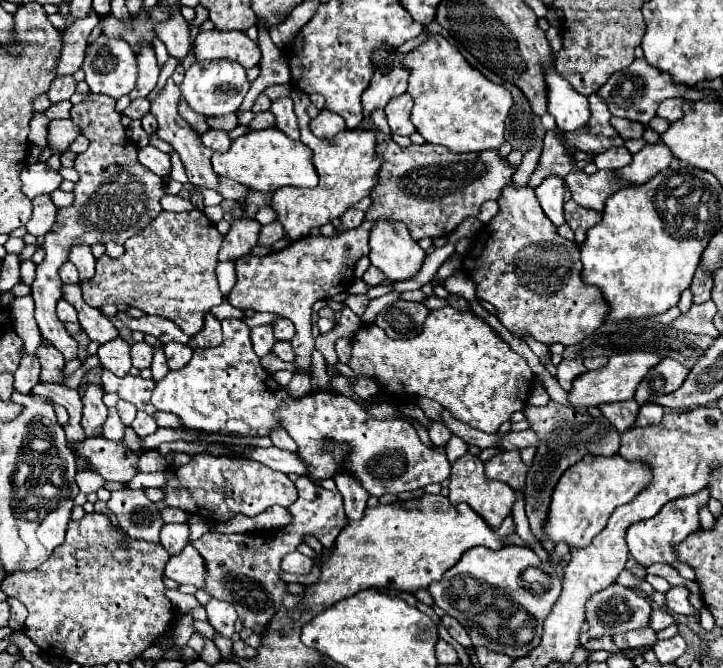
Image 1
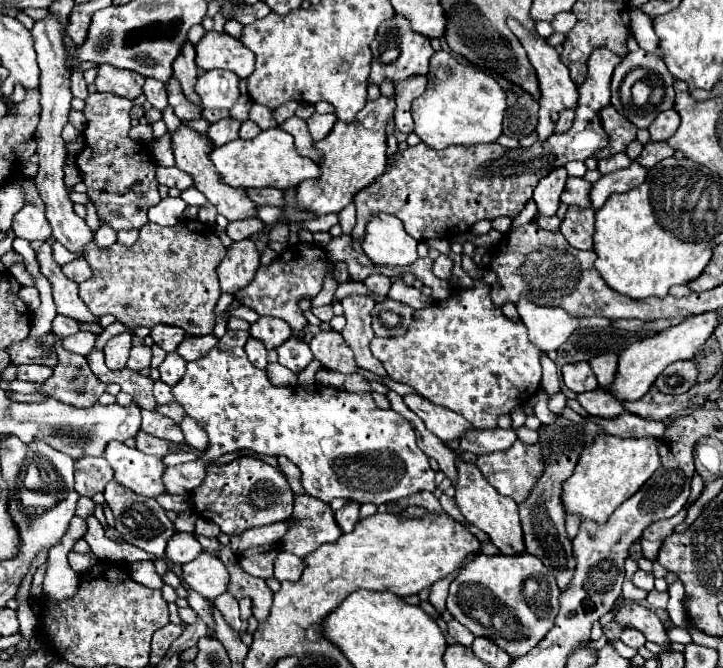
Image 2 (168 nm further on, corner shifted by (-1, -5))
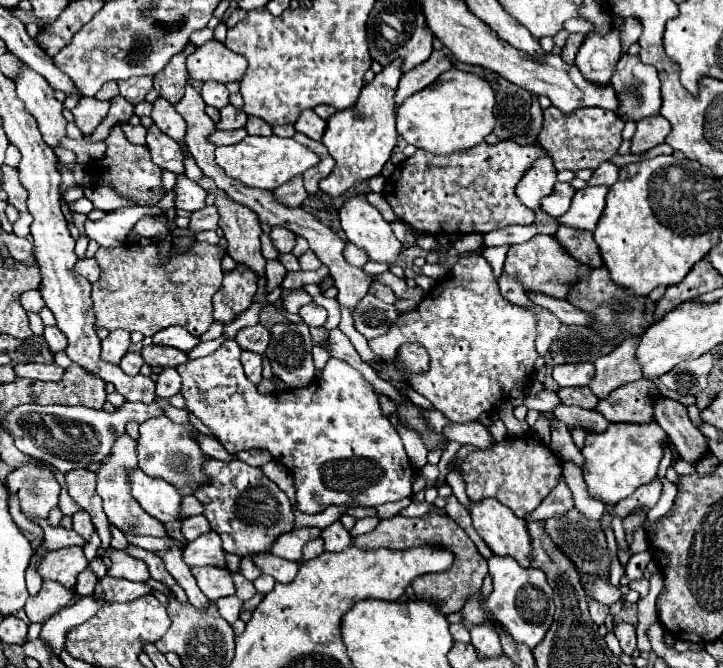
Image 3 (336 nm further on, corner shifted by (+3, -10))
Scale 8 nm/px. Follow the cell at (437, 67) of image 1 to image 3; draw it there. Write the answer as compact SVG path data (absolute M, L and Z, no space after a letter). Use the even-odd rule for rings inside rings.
M449 69L429 89L408 97L396 110L397 133L417 149L435 155L449 155L479 145L493 131L495 95L491 85L467 71ZM419 101L419 103L415 103Z

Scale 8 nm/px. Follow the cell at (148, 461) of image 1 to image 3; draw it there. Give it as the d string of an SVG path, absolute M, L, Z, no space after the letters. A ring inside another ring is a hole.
M246 450L236 454L237 459L254 467L261 467L271 461L273 457L266 450Z

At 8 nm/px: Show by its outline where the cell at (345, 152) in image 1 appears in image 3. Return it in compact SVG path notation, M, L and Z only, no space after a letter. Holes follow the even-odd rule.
M397 57L393 63L381 69L371 83L365 83L357 103L345 111L337 111L327 119L323 145L335 159L335 169L319 183L321 191L337 197L343 195L357 181L375 177L381 173L383 165L389 161L393 149L397 147L397 131L395 131L395 91L401 79L403 59Z

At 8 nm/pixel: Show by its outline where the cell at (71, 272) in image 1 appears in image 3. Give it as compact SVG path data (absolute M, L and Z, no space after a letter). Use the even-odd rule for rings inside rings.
M79 259L75 269L77 269L79 275L87 277L91 283L95 283L99 279L99 273L101 273L101 267L99 267L99 263L95 259Z

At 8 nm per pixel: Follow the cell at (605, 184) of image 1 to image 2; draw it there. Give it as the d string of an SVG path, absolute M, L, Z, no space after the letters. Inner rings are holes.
M567 178L565 192L561 194L561 202L569 206L579 206L579 208L589 208L591 206L591 184L585 178Z

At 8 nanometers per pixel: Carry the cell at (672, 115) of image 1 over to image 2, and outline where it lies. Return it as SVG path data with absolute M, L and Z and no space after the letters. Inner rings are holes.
M671 108L665 112L659 112L657 118L653 120L653 124L649 126L651 132L651 140L667 140L673 132L675 132L675 124L679 124L679 114Z

